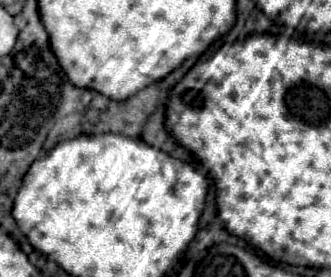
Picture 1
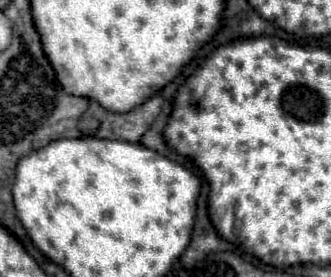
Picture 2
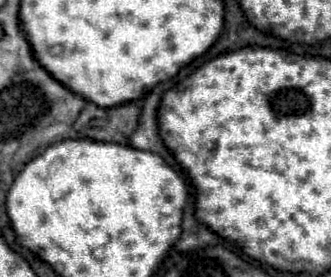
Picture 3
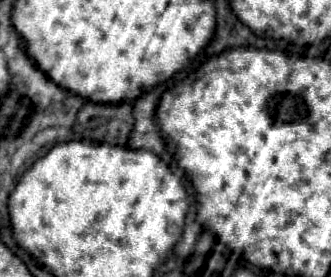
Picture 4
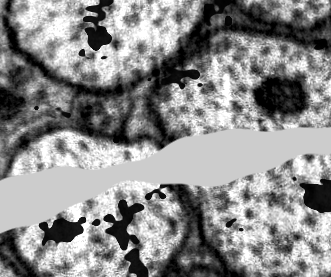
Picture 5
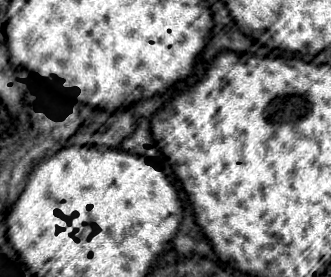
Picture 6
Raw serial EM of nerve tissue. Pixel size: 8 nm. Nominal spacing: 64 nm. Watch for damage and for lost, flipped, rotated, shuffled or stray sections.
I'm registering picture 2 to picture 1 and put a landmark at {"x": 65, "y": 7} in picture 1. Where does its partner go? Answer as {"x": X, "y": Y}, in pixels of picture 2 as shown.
{"x": 60, "y": 8}

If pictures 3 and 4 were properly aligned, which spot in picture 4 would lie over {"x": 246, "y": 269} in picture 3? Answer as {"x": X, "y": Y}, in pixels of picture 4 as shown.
{"x": 249, "y": 273}

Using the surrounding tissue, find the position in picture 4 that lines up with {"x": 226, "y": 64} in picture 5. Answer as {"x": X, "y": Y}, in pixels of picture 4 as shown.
{"x": 230, "y": 85}

